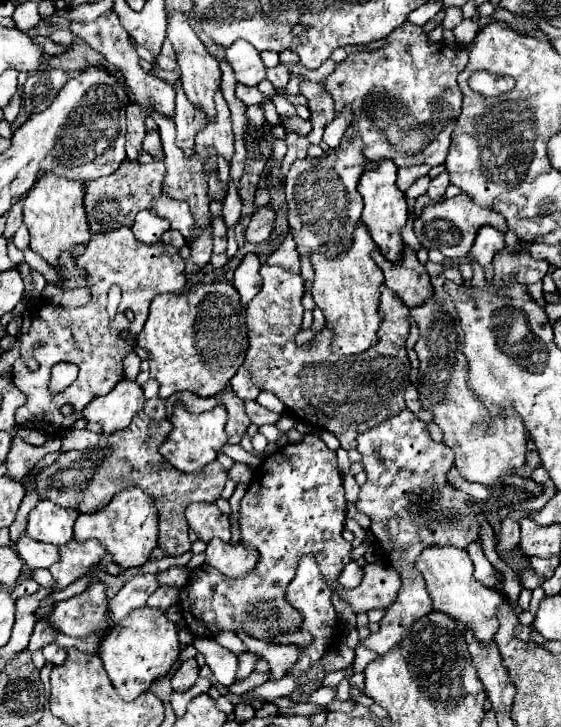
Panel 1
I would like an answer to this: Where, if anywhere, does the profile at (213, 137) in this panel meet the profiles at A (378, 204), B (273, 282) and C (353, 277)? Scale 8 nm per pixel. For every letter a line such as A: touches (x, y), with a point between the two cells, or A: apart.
A: apart
B: apart
C: apart

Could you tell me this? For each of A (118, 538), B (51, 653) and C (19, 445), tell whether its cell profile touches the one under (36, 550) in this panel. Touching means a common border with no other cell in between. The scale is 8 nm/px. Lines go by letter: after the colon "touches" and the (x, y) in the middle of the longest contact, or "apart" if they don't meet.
A: apart
B: apart
C: apart

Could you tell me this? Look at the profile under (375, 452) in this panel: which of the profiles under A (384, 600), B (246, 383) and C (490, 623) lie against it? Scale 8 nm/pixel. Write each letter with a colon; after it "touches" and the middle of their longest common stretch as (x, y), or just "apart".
A: touches (398, 575)
B: apart
C: touches (422, 574)

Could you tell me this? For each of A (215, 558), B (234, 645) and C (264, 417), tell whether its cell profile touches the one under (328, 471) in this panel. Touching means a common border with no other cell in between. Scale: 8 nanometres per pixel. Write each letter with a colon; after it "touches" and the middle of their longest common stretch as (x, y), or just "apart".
A: touches (256, 562)
B: touches (225, 630)
C: apart

